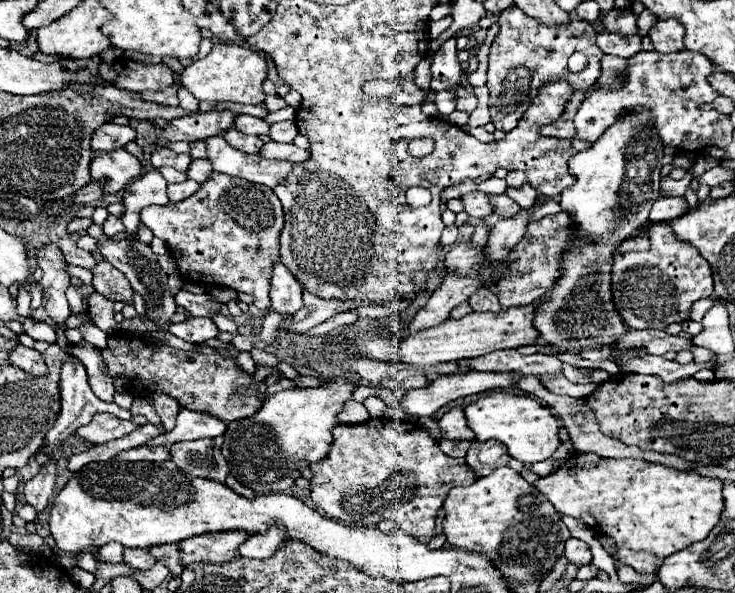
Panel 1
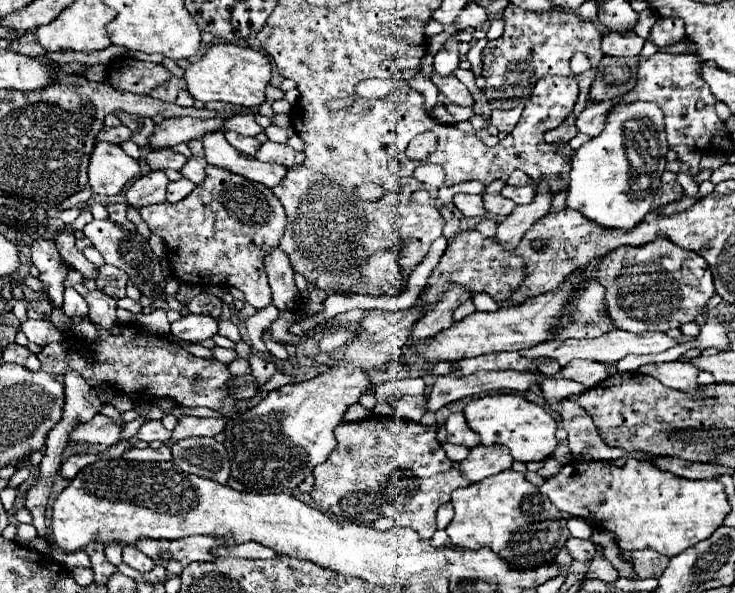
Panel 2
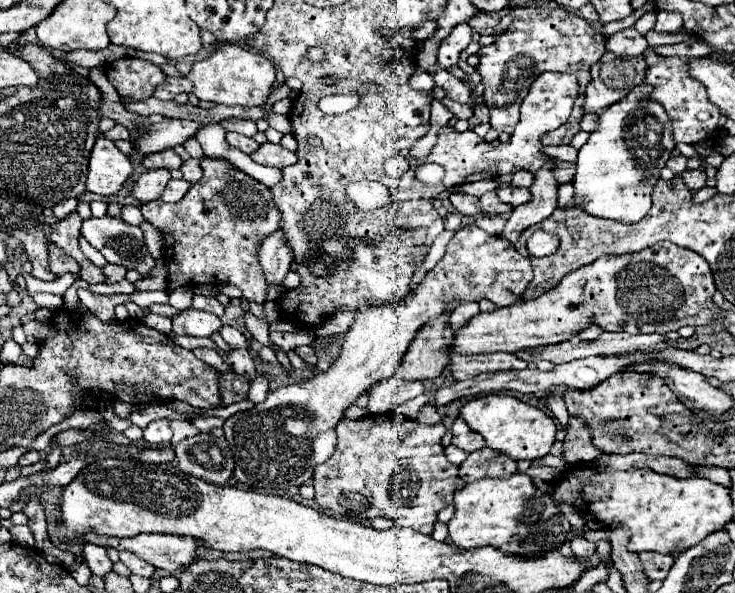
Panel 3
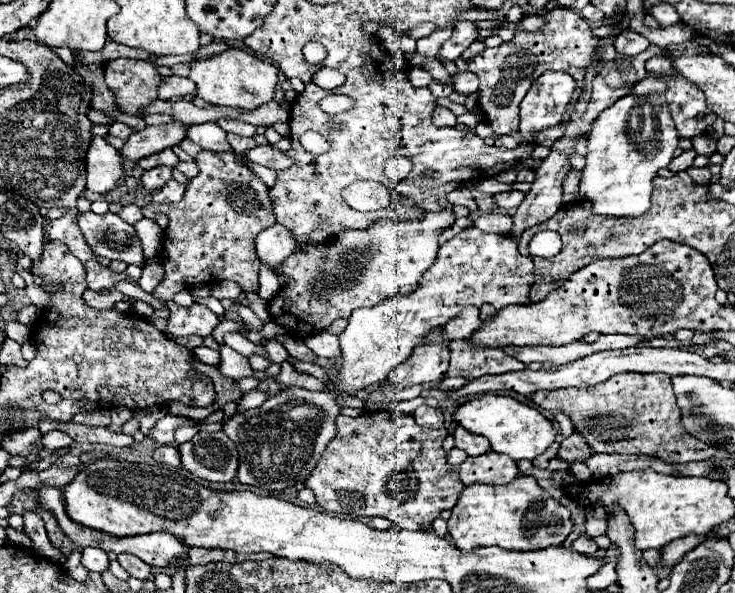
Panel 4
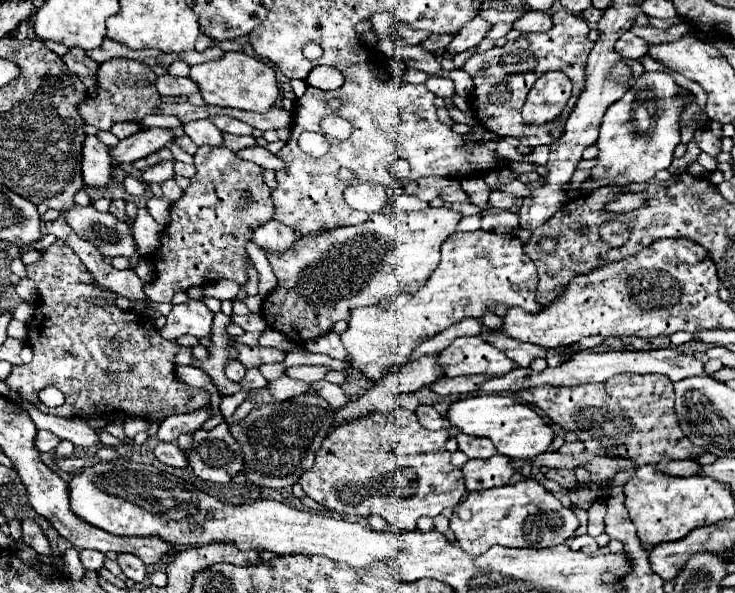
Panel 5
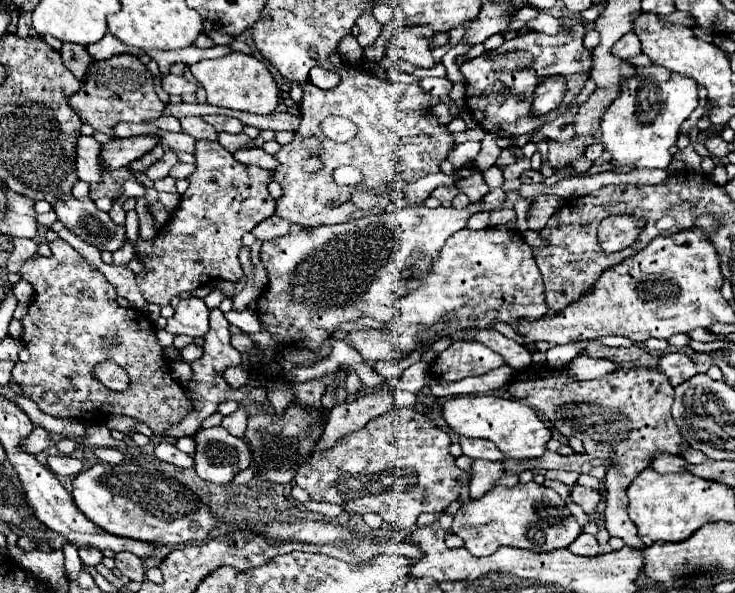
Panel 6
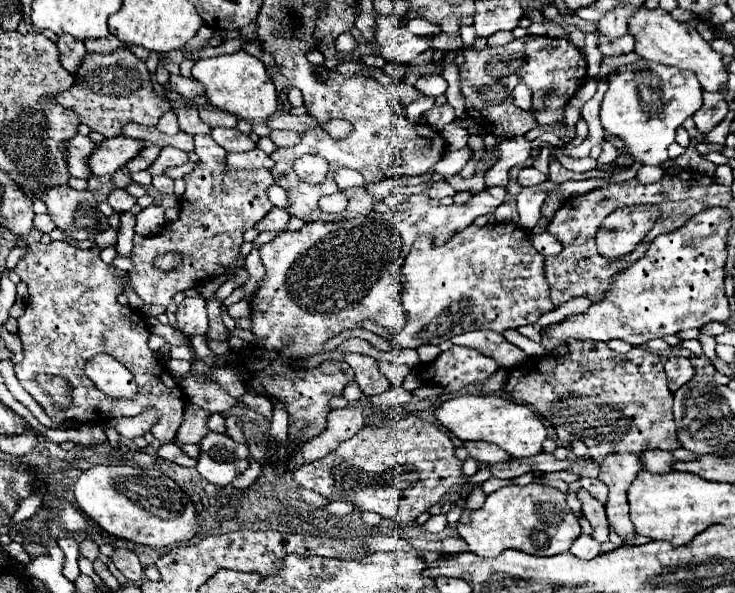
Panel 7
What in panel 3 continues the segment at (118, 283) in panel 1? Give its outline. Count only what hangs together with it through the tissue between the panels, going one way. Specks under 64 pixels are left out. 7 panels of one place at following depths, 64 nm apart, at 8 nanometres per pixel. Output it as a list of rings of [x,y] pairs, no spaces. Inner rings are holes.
[[[106,264],[102,268],[102,272],[104,272],[104,284],[116,284],[116,282],[124,280],[124,276],[126,276],[126,270],[116,264]]]

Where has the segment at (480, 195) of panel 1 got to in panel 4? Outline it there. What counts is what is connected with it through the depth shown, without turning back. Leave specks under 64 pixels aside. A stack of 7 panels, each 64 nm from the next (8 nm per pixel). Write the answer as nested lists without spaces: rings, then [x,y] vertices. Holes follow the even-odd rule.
[[[466,186],[452,190],[452,192],[448,194],[448,202],[450,202],[452,206],[456,206],[456,204],[466,206],[472,214],[476,214],[476,212],[478,212],[478,206],[476,206],[476,202],[474,202],[474,198],[472,198],[472,192],[468,192],[468,188],[466,188]]]

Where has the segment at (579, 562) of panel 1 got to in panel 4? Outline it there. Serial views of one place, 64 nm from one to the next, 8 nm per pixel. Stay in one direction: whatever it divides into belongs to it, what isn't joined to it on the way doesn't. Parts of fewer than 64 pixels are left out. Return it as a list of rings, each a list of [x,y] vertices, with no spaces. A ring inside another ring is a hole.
[[[578,536],[578,538],[572,542],[572,550],[580,552],[582,556],[594,556],[594,554],[596,554],[596,550],[598,550],[598,546],[596,546],[596,542],[594,542],[592,538]]]

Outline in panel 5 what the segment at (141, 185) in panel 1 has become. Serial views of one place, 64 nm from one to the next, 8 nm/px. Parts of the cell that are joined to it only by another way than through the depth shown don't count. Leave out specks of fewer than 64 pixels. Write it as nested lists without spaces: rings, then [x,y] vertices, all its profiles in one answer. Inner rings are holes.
[[[160,162],[156,166],[150,166],[148,170],[142,172],[142,180],[146,184],[160,184],[168,178],[174,178],[174,162]]]

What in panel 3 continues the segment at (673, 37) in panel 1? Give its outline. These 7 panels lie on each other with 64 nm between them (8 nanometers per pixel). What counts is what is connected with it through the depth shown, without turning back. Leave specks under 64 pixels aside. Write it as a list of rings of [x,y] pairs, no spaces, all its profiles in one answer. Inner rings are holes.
[[[656,10],[656,14],[658,14],[656,26],[654,26],[656,32],[674,34],[674,32],[682,30],[682,20],[680,20],[680,16],[676,16],[676,12],[660,12],[660,10]]]

